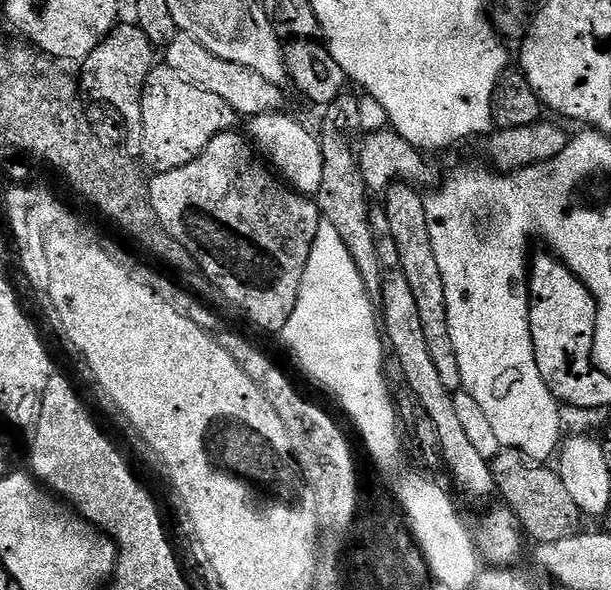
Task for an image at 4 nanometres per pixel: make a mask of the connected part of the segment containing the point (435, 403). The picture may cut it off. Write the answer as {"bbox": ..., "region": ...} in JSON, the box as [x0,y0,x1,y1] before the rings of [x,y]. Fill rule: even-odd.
{"bbox":[370,207,495,498],"region":[[[372,207],[370,212],[370,228],[373,229],[374,244],[377,258],[381,263],[382,272],[382,300],[381,324],[388,347],[393,348],[405,382],[412,394],[417,398],[416,403],[428,413],[434,421],[441,441],[442,463],[448,466],[459,490],[467,498],[495,498],[495,477],[491,471],[490,461],[486,455],[477,451],[470,443],[469,436],[462,427],[461,418],[457,410],[452,393],[445,388],[430,359],[429,348],[426,347],[425,332],[422,331],[421,316],[418,315],[417,300],[410,291],[409,280],[405,277],[405,270],[401,266],[401,256],[398,255],[397,244],[394,243],[393,232],[390,231],[389,218],[384,207]],[[402,318],[409,318],[411,330],[403,331],[395,327],[395,322]]]}

